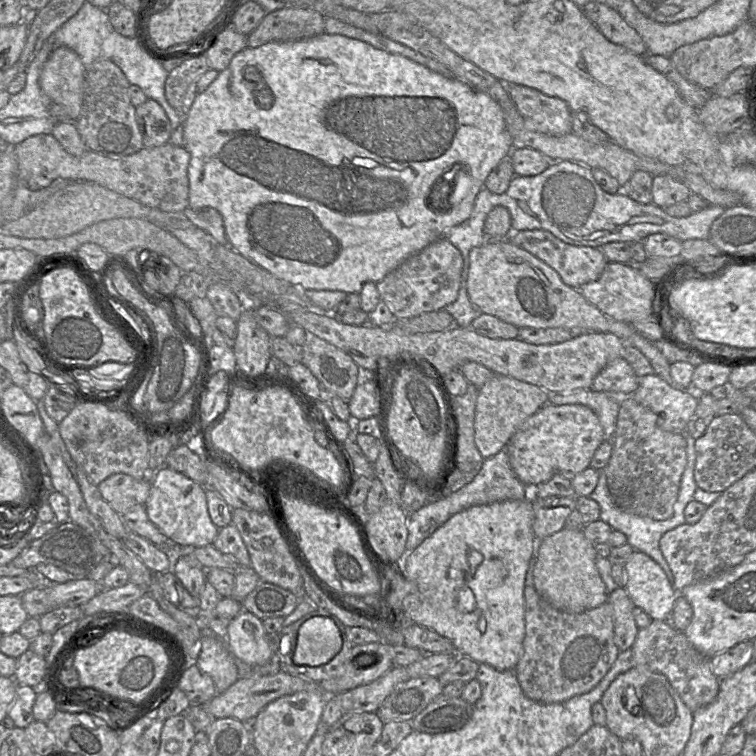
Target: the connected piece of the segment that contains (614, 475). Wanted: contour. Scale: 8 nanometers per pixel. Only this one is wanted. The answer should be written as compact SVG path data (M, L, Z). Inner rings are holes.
M631 395L620 405L612 444L605 474L615 505L627 513L656 521L672 517L687 465L686 435L663 430L656 414Z

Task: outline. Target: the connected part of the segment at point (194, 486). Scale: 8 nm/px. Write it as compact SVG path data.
M169 467L158 469L152 479L145 510L150 521L168 538L171 544L203 547L211 545L219 528L208 513L206 490L184 474Z

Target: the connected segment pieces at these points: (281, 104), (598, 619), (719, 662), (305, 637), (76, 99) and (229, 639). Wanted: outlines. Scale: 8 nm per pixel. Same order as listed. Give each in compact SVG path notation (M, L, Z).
M326 33L296 41L269 42L257 48L246 47L237 53L232 58L228 67L219 72L217 78L207 89L195 98L189 112L182 117L182 126L183 147L190 154L187 172L189 180L189 207L194 210L204 207L216 209L223 218L229 246L273 276L293 285L301 285L304 289L336 290L346 293L359 293L365 283L379 282L408 258L419 253L432 242L442 237L447 228L459 225L465 221L472 212L477 194L484 188L487 176L502 159L509 156L513 149L511 137L505 126L502 109L488 94L476 91L456 78L448 78L436 73L406 57L376 49L365 42L353 38Z
M535 536L526 574L523 655L514 671L526 697L541 704L553 704L591 691L612 667L620 651L614 642L613 608L609 602L582 613L566 613L539 596L533 572L541 541Z
M743 641L710 658L714 675L724 679L752 662L753 641Z
M315 609L312 616L300 626L297 633L292 653L293 662L297 665L324 665L342 647L340 632L333 621L334 615L325 609Z
M61 46L45 62L39 84L43 93L54 103L64 106L73 121L82 111L86 67L72 49Z
M247 610L231 619L225 643L235 658L249 666L262 666L272 656L270 636L265 632L262 620Z

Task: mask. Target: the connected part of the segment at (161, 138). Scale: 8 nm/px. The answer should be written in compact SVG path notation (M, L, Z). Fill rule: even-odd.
M152 99L136 107L136 121L146 148L168 143L172 128L170 121L159 103Z

